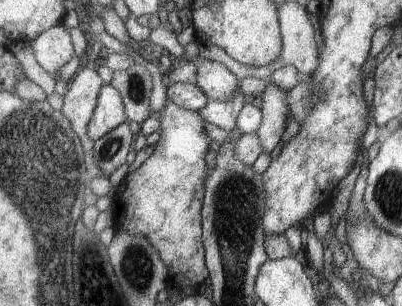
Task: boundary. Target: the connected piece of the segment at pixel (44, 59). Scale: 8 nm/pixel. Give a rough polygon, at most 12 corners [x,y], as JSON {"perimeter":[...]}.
{"perimeter":[[61,24],[29,44],[38,66],[51,75],[73,54]]}

